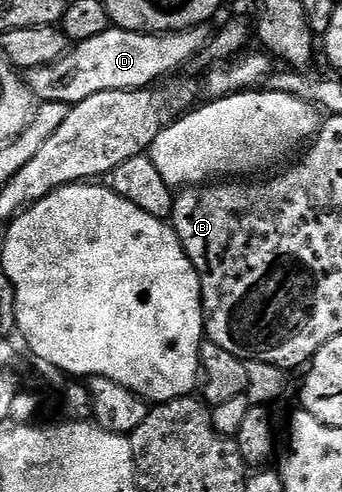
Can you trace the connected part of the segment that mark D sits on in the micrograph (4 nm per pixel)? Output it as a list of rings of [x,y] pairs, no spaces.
[[[203,24],[190,30],[175,30],[172,34],[141,34],[111,28],[67,49],[52,64],[25,71],[24,81],[39,103],[59,102],[68,108],[80,100],[88,100],[88,96],[96,96],[96,92],[144,90],[170,76],[165,74],[180,69],[197,54],[201,55],[212,38],[210,28]]]

